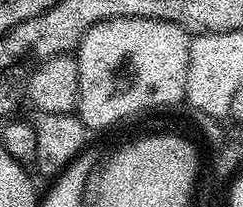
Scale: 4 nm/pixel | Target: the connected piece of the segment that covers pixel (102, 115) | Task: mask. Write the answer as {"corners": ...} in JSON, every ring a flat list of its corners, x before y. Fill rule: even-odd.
{"corners":[[111,19,92,25,75,50,79,67,76,116,90,131,109,129,140,109,185,101,190,34,159,19]]}

